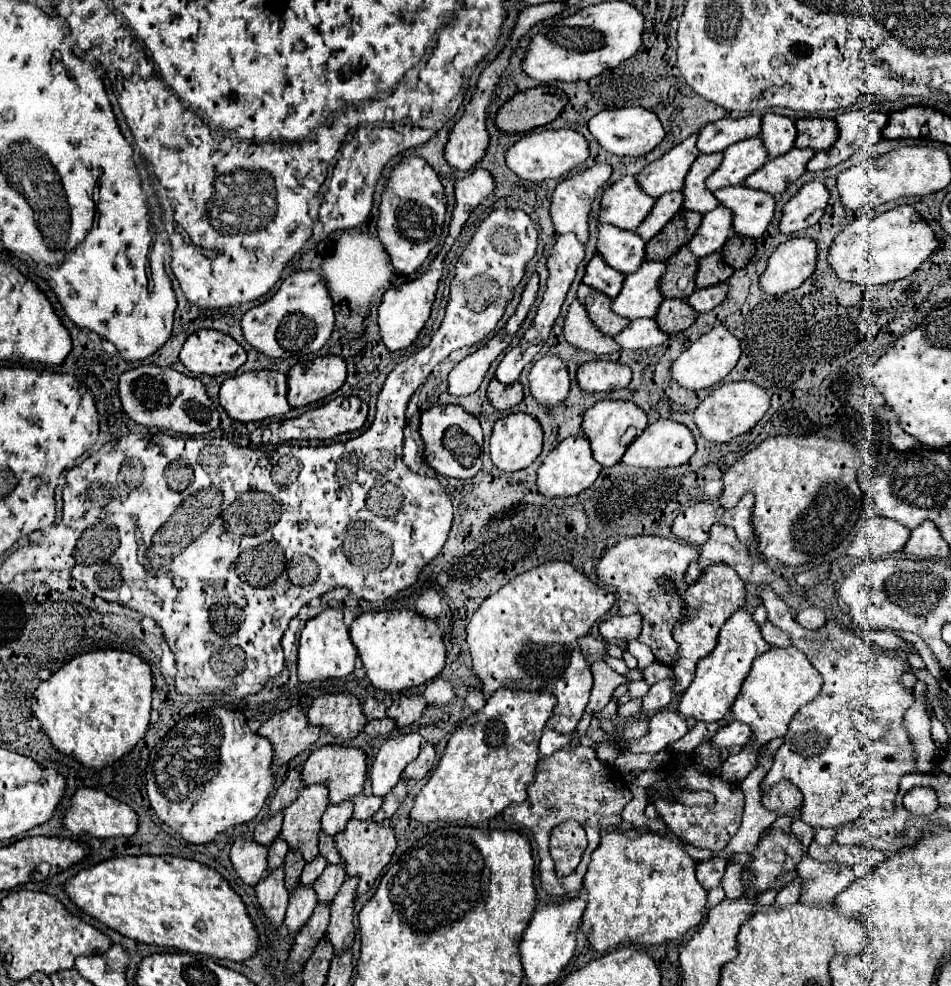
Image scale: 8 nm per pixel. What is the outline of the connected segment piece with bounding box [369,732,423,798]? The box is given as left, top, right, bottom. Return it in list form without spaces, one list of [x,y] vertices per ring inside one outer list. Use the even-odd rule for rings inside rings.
[[[415,732],[385,740],[385,744],[377,752],[371,772],[369,772],[373,796],[383,798],[399,782],[403,768],[419,756],[421,740],[423,738]]]

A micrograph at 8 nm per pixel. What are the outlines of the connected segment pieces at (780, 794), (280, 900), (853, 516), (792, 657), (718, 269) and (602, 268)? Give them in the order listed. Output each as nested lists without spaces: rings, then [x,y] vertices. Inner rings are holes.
[[[781,780],[781,784],[771,786],[771,790],[765,790],[761,796],[761,804],[771,810],[777,812],[779,816],[789,814],[793,820],[801,818],[801,792],[795,784],[791,784],[789,780]]]
[[[283,868],[273,870],[263,878],[257,886],[257,902],[259,908],[263,910],[265,918],[271,922],[273,928],[279,928],[285,918],[285,908],[289,904],[289,892],[285,890],[285,880],[283,880]]]
[[[813,434],[773,436],[723,474],[725,486],[719,504],[733,508],[743,494],[753,492],[753,530],[761,556],[797,568],[837,548],[859,520],[863,492],[857,482],[857,470],[863,462],[861,452],[847,442]]]
[[[793,646],[789,648],[771,648],[765,654],[757,656],[751,672],[743,680],[741,692],[731,708],[735,720],[747,724],[751,728],[751,742],[743,746],[743,750],[735,756],[729,756],[717,770],[711,774],[723,776],[723,780],[731,780],[731,784],[741,784],[747,774],[757,766],[757,750],[767,744],[773,738],[783,736],[787,732],[789,722],[793,720],[795,712],[811,702],[819,692],[821,692],[821,676],[819,672],[811,666],[811,662],[803,656],[803,652],[795,650]]]
[[[715,252],[715,254],[709,254],[709,256],[699,260],[699,270],[697,270],[697,276],[695,276],[695,284],[697,284],[697,288],[715,286],[719,282],[729,280],[731,274],[733,274],[733,268],[723,262],[719,252]]]
[[[595,254],[589,260],[589,264],[587,264],[587,270],[585,270],[585,276],[583,276],[583,284],[591,286],[593,290],[603,292],[609,298],[615,298],[621,292],[623,278],[625,276],[621,272],[613,270],[611,266],[607,266],[603,262],[603,258],[599,254]]]

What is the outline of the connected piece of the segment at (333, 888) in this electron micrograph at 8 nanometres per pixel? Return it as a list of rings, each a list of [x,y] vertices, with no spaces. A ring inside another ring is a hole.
[[[343,864],[327,866],[319,880],[313,884],[313,890],[317,894],[317,900],[323,904],[331,904],[335,894],[339,892],[339,886],[345,882],[345,868]]]

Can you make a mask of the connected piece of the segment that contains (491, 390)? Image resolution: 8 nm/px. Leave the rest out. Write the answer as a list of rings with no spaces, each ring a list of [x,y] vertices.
[[[493,378],[487,386],[487,398],[495,410],[509,410],[523,400],[523,386],[519,382],[505,386]]]

